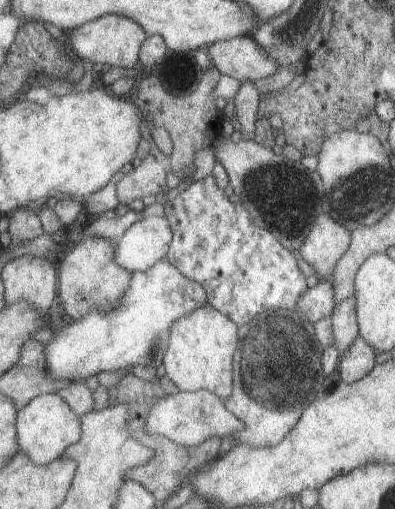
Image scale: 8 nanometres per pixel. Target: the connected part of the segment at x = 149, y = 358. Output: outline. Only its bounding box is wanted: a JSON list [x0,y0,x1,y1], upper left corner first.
[50,258,210,380]

